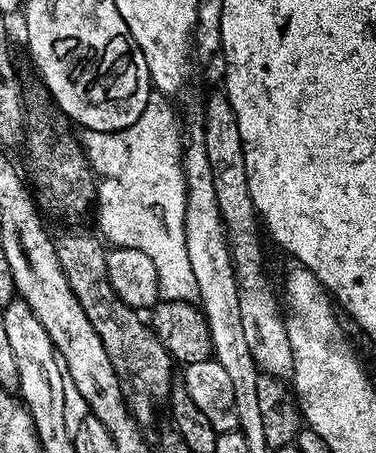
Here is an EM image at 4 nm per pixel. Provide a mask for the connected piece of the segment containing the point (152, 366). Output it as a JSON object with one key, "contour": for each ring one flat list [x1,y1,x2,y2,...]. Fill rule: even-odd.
{"contour":[[66,231,54,239,58,261,66,273,70,289,82,306,87,319,94,326,94,331,102,340,102,347,110,358,115,375,121,381,124,401,136,423,149,427,156,419,158,407,171,396,174,378,174,362,162,342,157,339,151,328,140,319,141,314,122,303,117,293,110,287,106,275,107,248,97,234,84,231]]}

